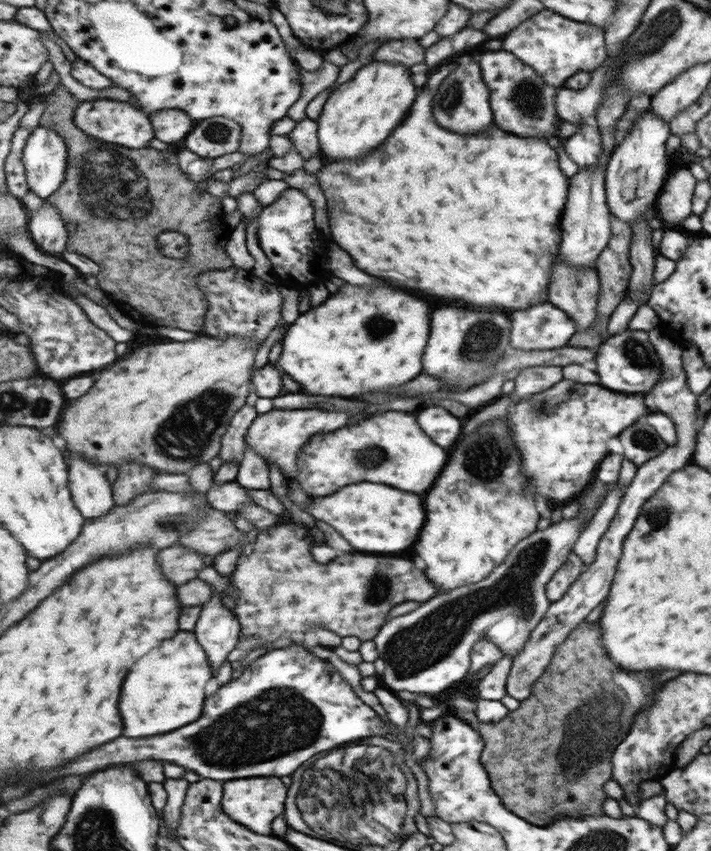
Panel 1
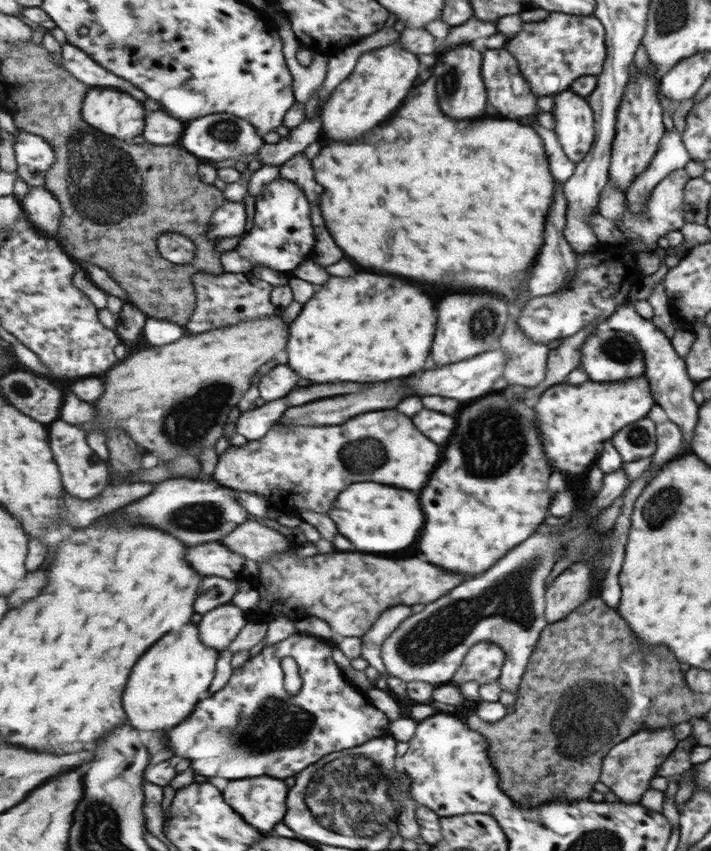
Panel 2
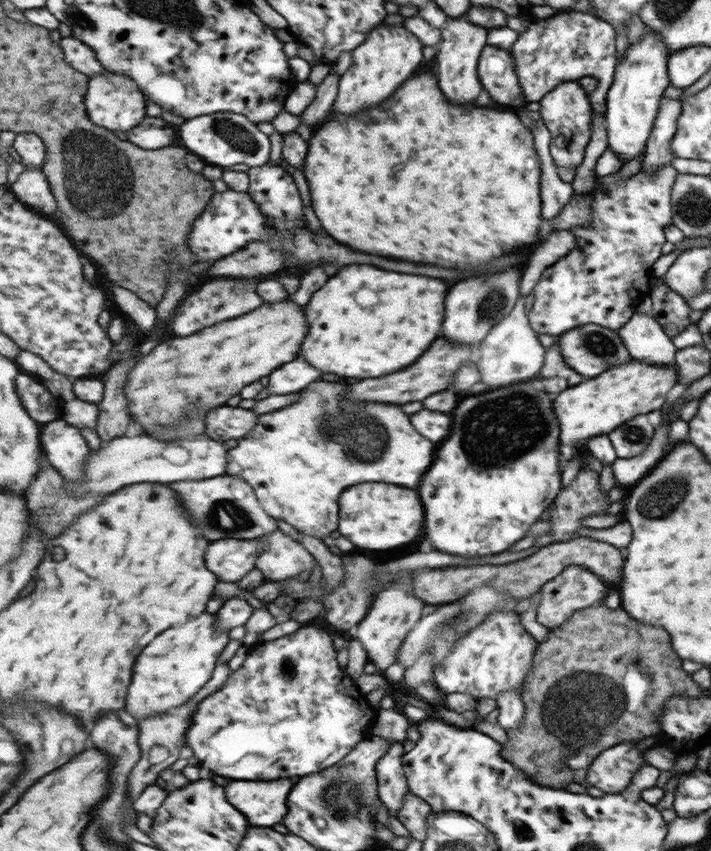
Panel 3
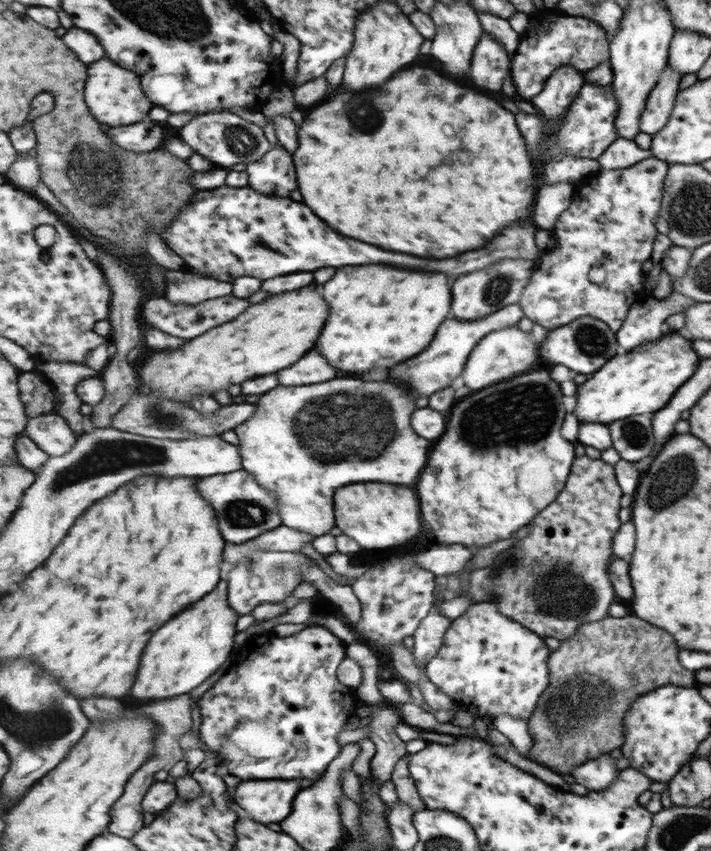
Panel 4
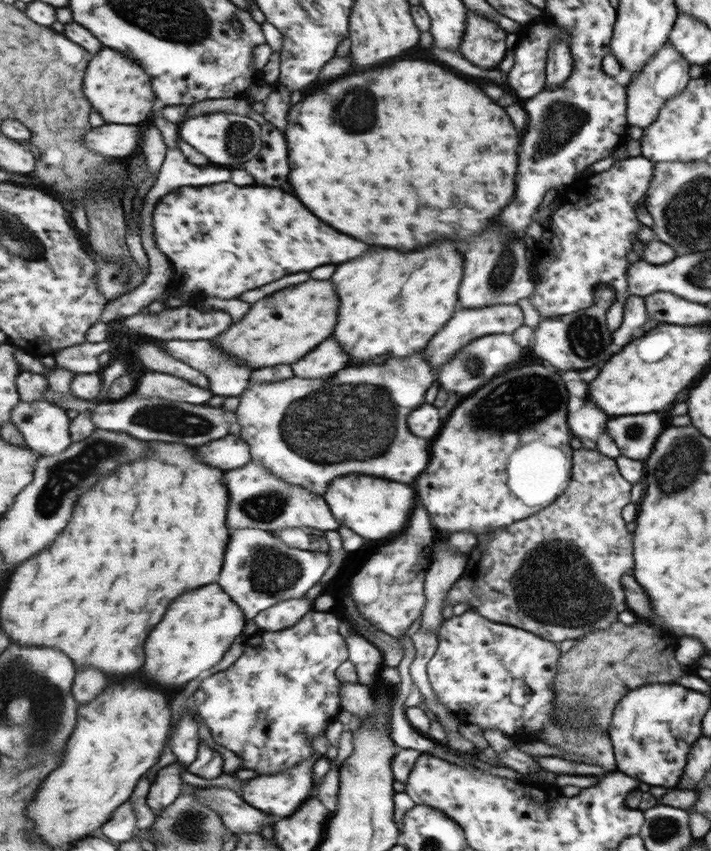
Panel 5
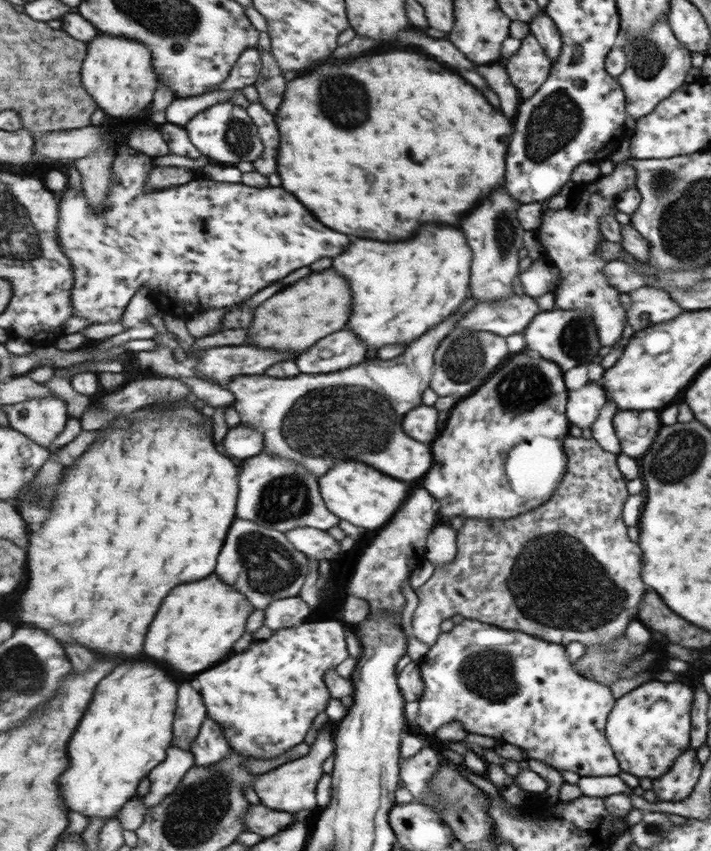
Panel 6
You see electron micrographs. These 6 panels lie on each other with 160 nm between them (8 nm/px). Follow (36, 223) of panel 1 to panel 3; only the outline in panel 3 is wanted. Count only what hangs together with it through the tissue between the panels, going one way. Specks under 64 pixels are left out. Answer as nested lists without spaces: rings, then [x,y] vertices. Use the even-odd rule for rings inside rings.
[[[25,170],[11,186],[19,200],[47,216],[57,216],[58,202],[50,182],[42,170]]]

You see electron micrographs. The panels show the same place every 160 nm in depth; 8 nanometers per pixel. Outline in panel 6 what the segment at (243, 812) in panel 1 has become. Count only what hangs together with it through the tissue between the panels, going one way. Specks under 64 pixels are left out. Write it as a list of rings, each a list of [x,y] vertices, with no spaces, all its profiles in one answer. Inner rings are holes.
[[[331,724],[322,728],[315,742],[309,746],[309,752],[298,759],[287,761],[285,764],[256,777],[257,784],[253,788],[257,795],[261,796],[263,804],[269,808],[285,810],[289,812],[301,812],[305,809],[313,809],[317,806],[317,784],[326,775],[323,772],[323,764],[335,756],[336,752],[336,725]]]

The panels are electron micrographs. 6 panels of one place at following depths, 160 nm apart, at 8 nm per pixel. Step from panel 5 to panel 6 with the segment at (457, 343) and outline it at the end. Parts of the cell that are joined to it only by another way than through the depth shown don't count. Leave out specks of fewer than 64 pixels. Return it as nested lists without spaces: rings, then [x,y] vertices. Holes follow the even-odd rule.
[[[513,295],[500,301],[481,301],[456,327],[494,332],[507,338],[524,332],[540,312],[541,307],[535,297]]]

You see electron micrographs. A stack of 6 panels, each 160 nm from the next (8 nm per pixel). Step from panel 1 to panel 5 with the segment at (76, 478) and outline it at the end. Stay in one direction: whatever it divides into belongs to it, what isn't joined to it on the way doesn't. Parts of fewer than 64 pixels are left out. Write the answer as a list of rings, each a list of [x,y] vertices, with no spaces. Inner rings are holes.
[[[21,400],[12,410],[12,421],[28,446],[41,456],[61,454],[74,443],[67,409],[50,401]]]

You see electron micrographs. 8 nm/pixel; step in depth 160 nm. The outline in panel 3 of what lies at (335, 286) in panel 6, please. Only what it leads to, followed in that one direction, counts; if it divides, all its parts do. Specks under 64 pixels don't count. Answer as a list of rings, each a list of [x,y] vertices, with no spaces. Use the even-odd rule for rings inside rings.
[[[291,300],[263,303],[253,312],[218,322],[187,338],[159,344],[129,374],[130,413],[161,440],[205,434],[207,410],[227,404],[243,388],[293,362],[309,334],[305,308]],[[165,376],[165,378],[155,378]],[[147,410],[147,414],[145,414]]]

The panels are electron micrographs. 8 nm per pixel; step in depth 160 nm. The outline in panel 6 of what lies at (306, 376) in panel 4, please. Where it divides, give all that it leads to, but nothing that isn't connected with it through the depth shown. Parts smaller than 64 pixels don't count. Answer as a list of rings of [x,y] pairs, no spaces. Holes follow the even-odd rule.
[[[343,328],[325,340],[319,340],[309,352],[303,352],[297,360],[301,372],[317,374],[317,372],[335,372],[343,368],[351,368],[367,358],[367,344],[351,332],[351,328]]]

